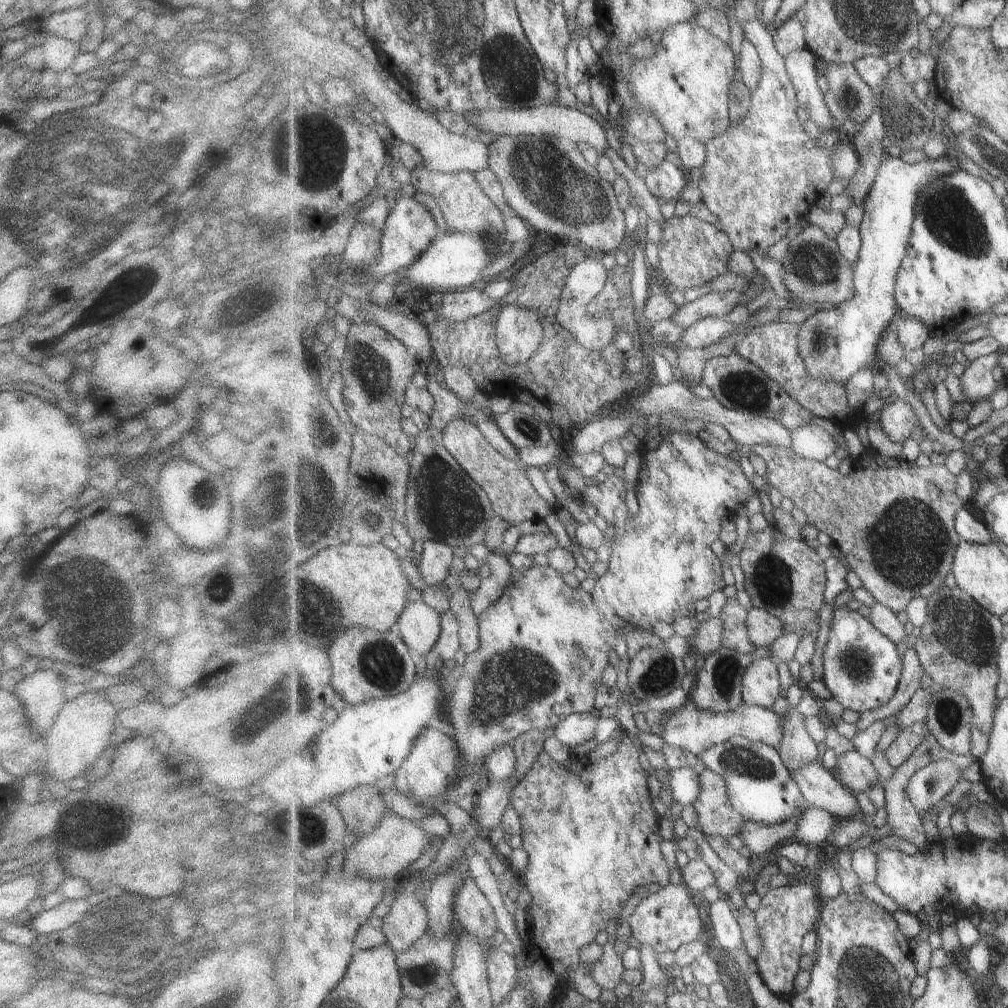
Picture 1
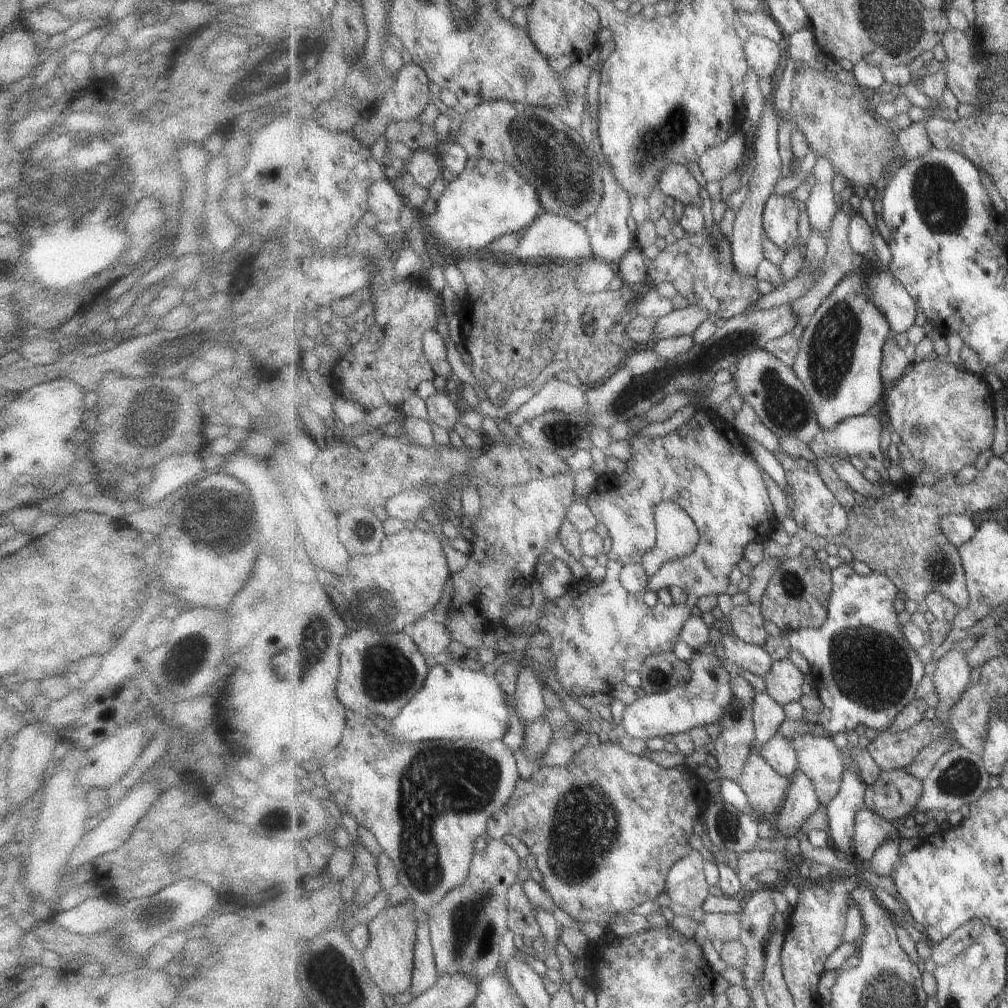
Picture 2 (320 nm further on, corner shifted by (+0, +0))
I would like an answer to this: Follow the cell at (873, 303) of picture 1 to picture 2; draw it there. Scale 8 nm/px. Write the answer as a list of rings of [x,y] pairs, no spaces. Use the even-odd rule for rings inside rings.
[[[869,260],[862,264],[861,268],[849,273],[842,280],[842,284],[809,318],[809,323],[800,340],[800,354],[792,366],[810,392],[822,429],[836,428],[845,419],[867,414],[880,401],[883,394],[884,380],[880,368],[884,357],[884,346],[891,338],[892,327],[884,313],[871,302],[868,296],[866,266],[871,261],[877,263],[877,260]]]

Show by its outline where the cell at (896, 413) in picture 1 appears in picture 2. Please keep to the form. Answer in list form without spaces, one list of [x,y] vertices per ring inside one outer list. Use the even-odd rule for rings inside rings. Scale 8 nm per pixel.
[[[927,359],[923,362],[914,362],[909,370],[893,384],[891,392],[886,398],[886,411],[884,419],[889,429],[896,431],[904,444],[912,453],[912,458],[922,461],[926,467],[923,471],[931,472],[938,480],[947,474],[957,476],[958,472],[966,466],[973,465],[981,452],[993,446],[995,436],[995,398],[996,389],[992,379],[982,374],[961,370],[953,363],[943,360]]]

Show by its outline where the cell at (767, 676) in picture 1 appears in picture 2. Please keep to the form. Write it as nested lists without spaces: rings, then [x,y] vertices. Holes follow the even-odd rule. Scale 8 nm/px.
[[[789,659],[774,661],[769,674],[763,678],[765,693],[769,693],[783,706],[799,701],[803,694],[803,684],[810,682],[810,676],[803,674]]]

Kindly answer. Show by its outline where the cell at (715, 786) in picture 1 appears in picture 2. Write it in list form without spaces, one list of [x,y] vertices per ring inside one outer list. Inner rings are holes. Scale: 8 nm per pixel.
[[[751,753],[739,783],[747,793],[750,803],[760,818],[772,819],[782,808],[791,777],[782,775],[774,769],[761,755]]]

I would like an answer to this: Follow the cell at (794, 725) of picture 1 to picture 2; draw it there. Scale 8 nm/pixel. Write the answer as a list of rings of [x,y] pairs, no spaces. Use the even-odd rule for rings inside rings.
[[[801,770],[791,777],[792,786],[782,808],[772,818],[779,832],[776,838],[789,838],[807,822],[807,819],[822,805],[818,799],[813,781]]]

